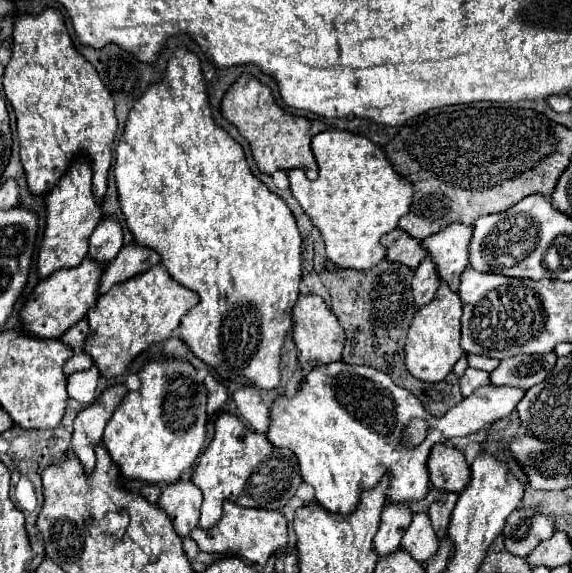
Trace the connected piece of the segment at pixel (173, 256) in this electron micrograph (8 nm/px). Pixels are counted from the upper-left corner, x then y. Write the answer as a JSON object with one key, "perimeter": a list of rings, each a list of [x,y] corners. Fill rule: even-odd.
{"perimeter":[[[178,47],[172,57],[166,63],[166,71],[164,71],[164,79],[158,83],[152,83],[140,99],[134,101],[128,119],[126,119],[126,127],[120,139],[120,145],[116,149],[116,167],[114,167],[114,177],[116,177],[116,187],[118,187],[118,199],[120,199],[120,207],[122,213],[126,217],[128,229],[134,233],[136,243],[146,245],[156,249],[162,255],[162,263],[168,269],[168,273],[184,287],[198,291],[200,295],[200,303],[196,305],[196,309],[190,309],[184,317],[182,317],[182,341],[192,349],[192,353],[196,357],[200,357],[206,365],[214,367],[222,379],[234,381],[234,383],[242,383],[242,385],[250,385],[250,387],[258,387],[258,389],[274,389],[280,383],[280,347],[284,343],[284,337],[292,331],[292,307],[298,299],[298,285],[300,285],[300,231],[296,227],[296,219],[292,215],[292,211],[288,209],[288,205],[284,203],[284,199],[280,199],[278,195],[274,195],[272,191],[268,191],[268,187],[250,171],[248,163],[246,163],[246,155],[244,149],[220,127],[216,125],[214,117],[212,117],[212,109],[208,103],[208,91],[206,91],[206,81],[204,75],[200,71],[200,59],[196,57],[196,53]]]}

